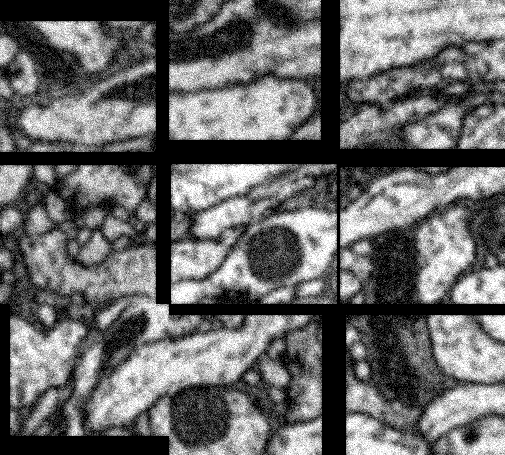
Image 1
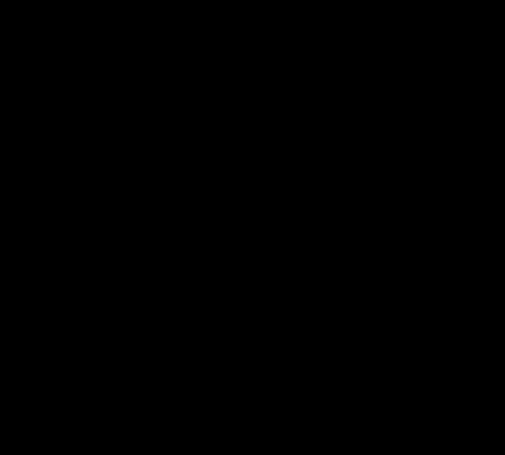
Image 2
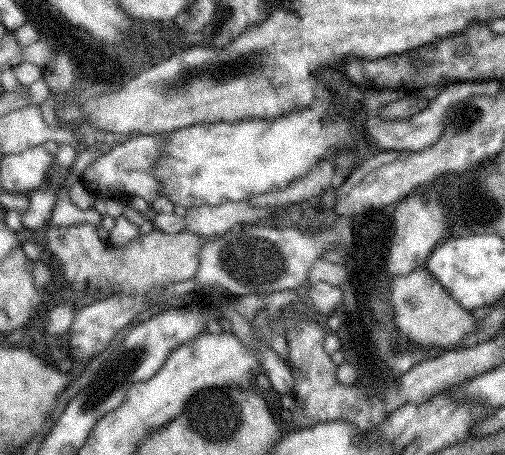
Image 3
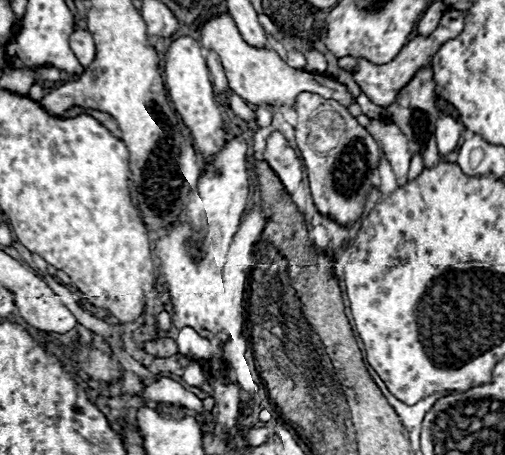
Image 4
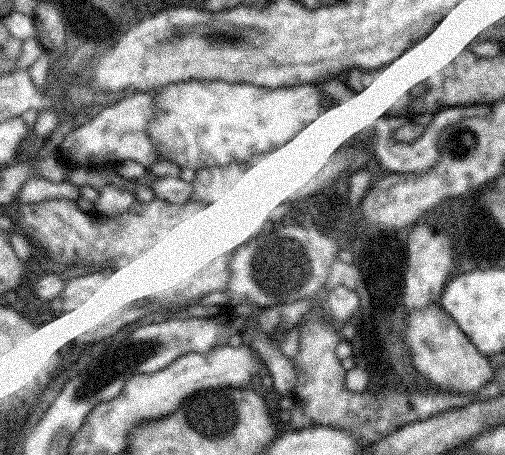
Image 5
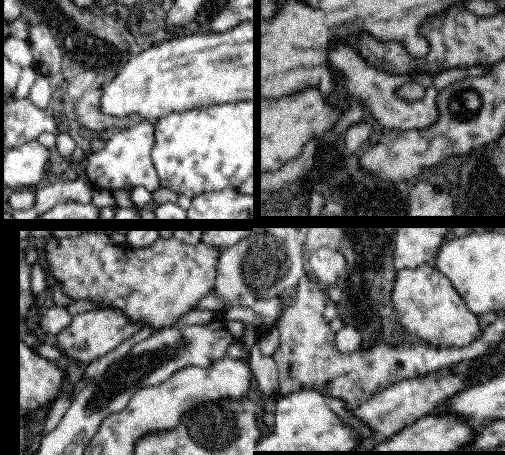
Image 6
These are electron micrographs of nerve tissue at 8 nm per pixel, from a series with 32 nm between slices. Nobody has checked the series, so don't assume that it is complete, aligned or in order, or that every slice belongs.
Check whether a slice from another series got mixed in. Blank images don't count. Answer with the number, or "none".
4

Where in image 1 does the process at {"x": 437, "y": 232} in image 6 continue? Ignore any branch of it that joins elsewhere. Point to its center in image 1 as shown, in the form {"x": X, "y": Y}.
{"x": 445, "y": 248}

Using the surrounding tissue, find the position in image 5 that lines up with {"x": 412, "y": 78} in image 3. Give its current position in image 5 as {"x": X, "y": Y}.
{"x": 412, "y": 105}

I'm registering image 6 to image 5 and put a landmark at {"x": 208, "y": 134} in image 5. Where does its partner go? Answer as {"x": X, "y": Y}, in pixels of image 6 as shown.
{"x": 206, "y": 160}

